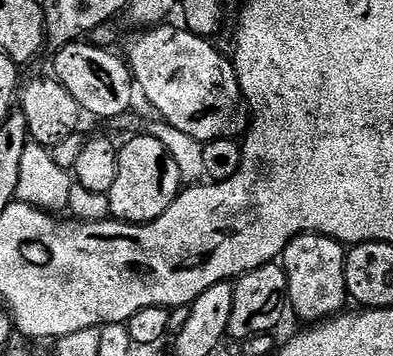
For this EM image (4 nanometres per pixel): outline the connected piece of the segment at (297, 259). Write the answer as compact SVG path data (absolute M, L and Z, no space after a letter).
M300 235L295 237L285 247L283 266L289 293L288 306L301 319L306 319L306 324L316 325L324 320L332 319L334 315L342 314L346 310L345 301L350 298L347 281L345 280L346 248L337 239L326 235Z

